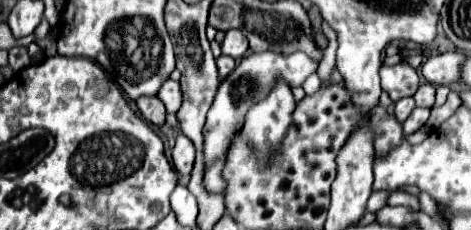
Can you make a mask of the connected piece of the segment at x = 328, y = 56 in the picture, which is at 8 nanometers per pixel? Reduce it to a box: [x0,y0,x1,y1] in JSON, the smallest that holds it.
[317,20,337,84]

